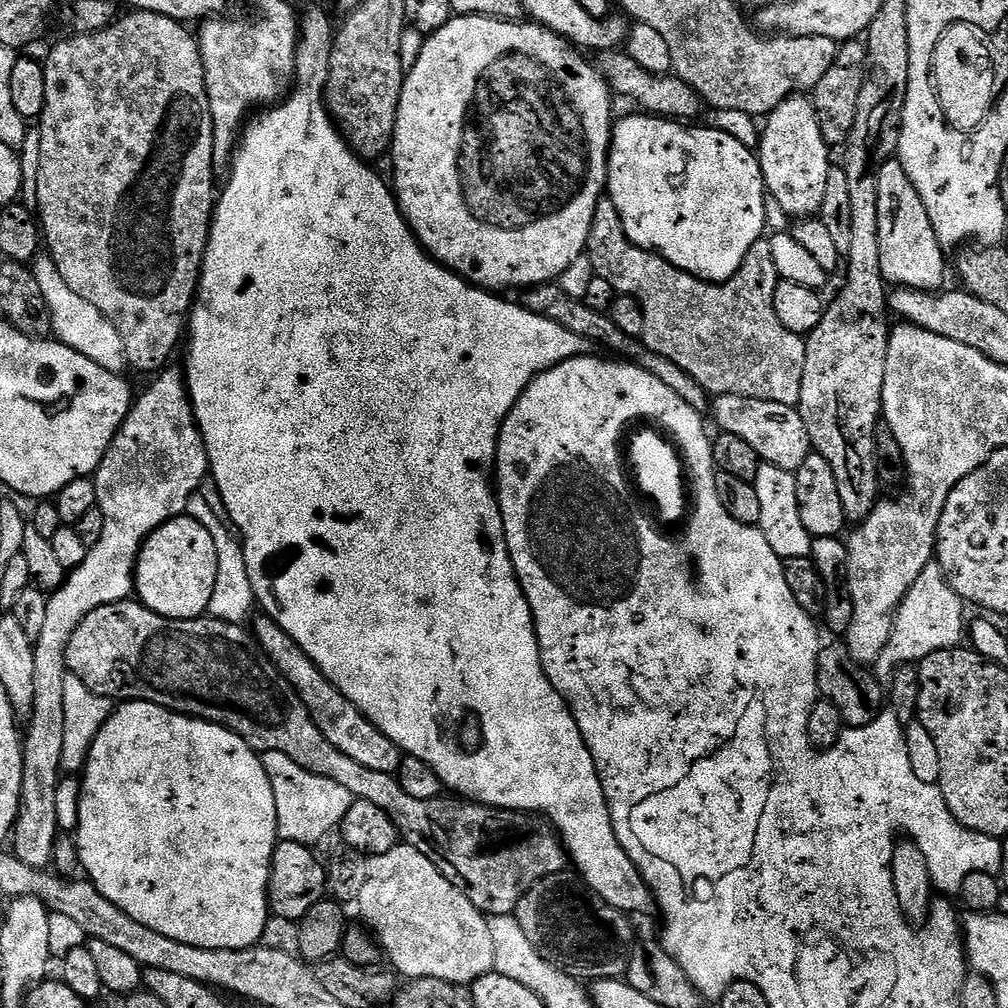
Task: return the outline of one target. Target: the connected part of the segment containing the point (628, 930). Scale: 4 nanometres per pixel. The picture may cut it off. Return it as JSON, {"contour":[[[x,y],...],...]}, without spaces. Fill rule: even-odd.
{"contour":[[[572,870],[542,878],[534,887],[529,888],[528,893],[518,902],[514,913],[518,926],[522,926],[534,950],[538,950],[538,954],[542,954],[546,962],[550,962],[567,976],[575,976],[581,982],[615,980],[623,977],[628,970],[628,951],[634,943],[632,924],[628,921],[631,919],[617,908],[609,908],[600,902],[596,902],[593,908],[584,909],[584,892],[586,893],[586,885],[583,879]]]}

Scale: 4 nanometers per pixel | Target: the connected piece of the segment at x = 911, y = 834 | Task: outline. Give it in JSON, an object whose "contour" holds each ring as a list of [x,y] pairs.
{"contour":[[[910,762],[904,784],[884,784],[884,820],[888,820],[888,859],[893,860],[900,833],[908,835],[905,837],[925,855],[932,885],[943,895],[959,895],[962,880],[969,874],[988,873],[997,877],[1001,873],[1002,854],[1006,851],[1003,843],[995,836],[962,827],[946,806],[939,785],[919,781]]]}

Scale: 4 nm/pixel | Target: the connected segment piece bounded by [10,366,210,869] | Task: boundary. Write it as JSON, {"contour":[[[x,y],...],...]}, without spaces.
{"contour":[[[168,366],[163,369],[155,377],[156,380],[144,393],[135,397],[132,409],[128,412],[128,417],[122,422],[122,426],[116,431],[116,436],[110,442],[110,446],[106,450],[106,454],[102,458],[100,467],[94,473],[96,482],[96,489],[98,490],[98,498],[96,499],[96,506],[102,510],[104,515],[104,525],[102,526],[102,538],[98,538],[96,544],[89,547],[86,554],[86,560],[82,562],[82,566],[71,569],[65,575],[64,585],[56,589],[55,592],[48,596],[48,605],[46,606],[46,623],[42,626],[42,634],[38,634],[34,638],[34,706],[32,707],[32,715],[27,717],[26,731],[22,736],[22,743],[24,746],[24,753],[22,754],[22,790],[20,791],[20,812],[16,816],[16,827],[12,829],[10,837],[11,851],[22,862],[26,862],[26,866],[34,866],[35,868],[47,869],[53,863],[53,852],[55,850],[56,839],[60,832],[58,826],[58,813],[56,813],[56,796],[58,795],[58,786],[62,779],[62,765],[64,763],[64,743],[66,742],[66,678],[69,676],[68,659],[66,658],[66,650],[70,638],[74,634],[74,630],[78,630],[78,626],[84,619],[91,614],[94,610],[98,610],[98,606],[106,606],[113,604],[119,600],[127,600],[133,595],[134,581],[136,579],[136,559],[140,553],[140,547],[144,545],[144,540],[157,528],[162,526],[166,521],[173,520],[176,516],[183,516],[188,511],[188,503],[190,498],[197,495],[200,491],[200,484],[209,475],[210,469],[208,467],[208,451],[204,445],[204,439],[200,433],[200,428],[196,424],[196,415],[192,409],[192,399],[188,397],[188,385],[186,383],[186,376],[183,371],[180,372],[173,366]]]}

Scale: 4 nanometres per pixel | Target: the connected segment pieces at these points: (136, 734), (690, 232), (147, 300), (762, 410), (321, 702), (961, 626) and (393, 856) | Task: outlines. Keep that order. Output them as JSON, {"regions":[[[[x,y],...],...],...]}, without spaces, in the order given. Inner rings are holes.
{"regions":[[[[145,700],[121,703],[94,738],[88,763],[84,766],[74,839],[83,875],[103,896],[110,898],[118,910],[126,910],[134,922],[142,922],[142,926],[150,926],[150,930],[158,930],[158,934],[166,934],[166,938],[174,938],[174,942],[186,942],[206,950],[242,950],[257,947],[263,941],[260,939],[270,921],[268,883],[272,855],[278,843],[278,810],[274,806],[274,790],[270,790],[270,778],[264,769],[263,759],[243,738],[223,724],[184,716]]],[[[636,114],[640,116],[624,116],[615,121],[614,127],[612,129],[612,147],[608,150],[608,186],[606,189],[607,199],[612,200],[614,202],[614,206],[618,210],[618,214],[622,218],[622,226],[626,230],[626,238],[630,238],[630,242],[634,242],[634,246],[638,246],[639,248],[645,248],[647,252],[657,252],[663,260],[666,262],[670,262],[677,268],[678,270],[682,270],[683,272],[688,272],[692,276],[697,276],[700,280],[708,280],[711,284],[722,284],[724,281],[729,280],[733,274],[739,270],[742,266],[742,262],[746,258],[746,254],[750,254],[750,246],[754,246],[754,242],[758,242],[765,235],[764,227],[768,224],[768,208],[769,205],[766,203],[766,189],[764,186],[764,175],[762,174],[762,170],[760,169],[760,157],[757,155],[755,151],[752,152],[747,148],[746,145],[743,144],[742,141],[739,140],[736,136],[731,136],[728,132],[723,132],[720,128],[692,128],[696,126],[689,126],[684,122],[677,122],[671,118],[665,118],[662,116],[654,116],[651,114]]],[[[139,10],[129,11],[129,16],[121,15],[112,21],[107,28],[91,32],[90,34],[72,34],[69,40],[60,40],[48,52],[48,57],[43,57],[44,77],[46,78],[46,102],[44,103],[44,113],[40,115],[38,127],[41,130],[41,169],[38,170],[37,186],[37,206],[35,211],[42,229],[43,239],[46,241],[47,251],[52,257],[54,266],[62,274],[63,280],[70,285],[70,290],[74,294],[79,294],[81,298],[86,298],[94,310],[98,310],[107,320],[118,330],[118,334],[124,343],[124,352],[128,356],[129,365],[140,372],[152,372],[156,374],[169,363],[168,360],[176,352],[176,347],[181,347],[182,337],[186,332],[186,321],[189,319],[192,306],[196,298],[196,290],[200,286],[200,268],[204,264],[204,252],[208,248],[208,229],[212,222],[214,211],[214,192],[212,196],[212,172],[214,173],[214,122],[210,114],[210,98],[206,94],[206,78],[204,77],[204,67],[202,66],[202,54],[200,53],[200,41],[195,35],[187,32],[185,25],[179,20],[163,16],[157,12],[141,12]]],[[[726,394],[715,397],[710,408],[710,416],[716,419],[717,429],[720,432],[738,434],[738,438],[743,438],[749,446],[754,446],[754,450],[758,450],[763,463],[781,467],[784,471],[796,473],[798,466],[802,466],[809,452],[813,451],[806,422],[802,422],[796,408],[782,406],[778,402]]],[[[267,614],[258,616],[251,621],[250,631],[255,636],[261,653],[290,682],[290,686],[306,706],[310,718],[314,718],[314,726],[322,730],[326,742],[330,742],[330,746],[335,746],[337,750],[342,750],[346,758],[354,758],[354,762],[359,762],[370,770],[382,770],[382,774],[396,773],[402,755],[400,747],[390,742],[390,738],[386,738],[386,734],[382,734],[382,730],[378,730],[374,722],[370,722],[357,710],[350,698],[342,695],[328,681],[326,674],[322,674],[322,670],[318,670],[316,663],[308,657],[306,650],[302,650],[302,646],[298,646],[298,642],[294,642],[294,638],[290,638],[290,634],[286,634],[286,630],[278,626],[278,622],[274,622]]],[[[933,562],[918,574],[918,582],[910,586],[906,598],[896,611],[896,625],[892,628],[890,641],[883,647],[882,653],[874,665],[877,677],[884,682],[891,679],[893,673],[902,664],[919,663],[930,654],[949,646],[956,646],[966,636],[966,620],[964,624],[965,601],[948,584],[948,577]]],[[[401,842],[394,850],[386,850],[386,854],[368,857],[366,882],[362,886],[358,907],[361,918],[365,920],[363,923],[401,977],[404,975],[408,980],[442,978],[451,984],[471,986],[482,974],[494,969],[494,941],[490,939],[488,917],[440,873],[426,854],[414,850],[414,846]]]]}

